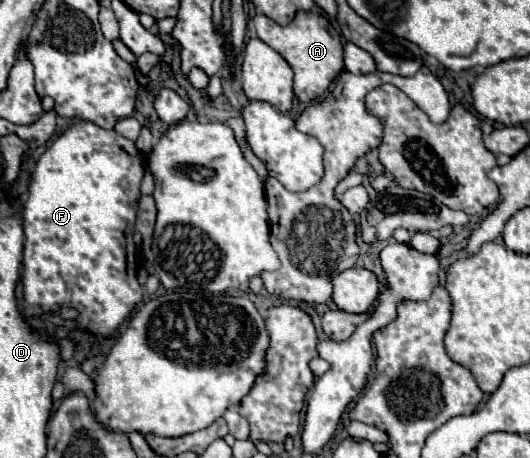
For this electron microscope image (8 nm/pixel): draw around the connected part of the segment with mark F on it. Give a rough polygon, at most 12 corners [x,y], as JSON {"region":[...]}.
{"region":[[89,121],[23,203],[25,315],[113,333],[143,297],[135,143]]}

